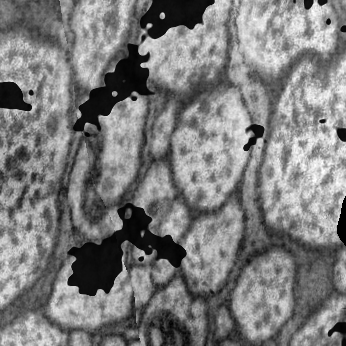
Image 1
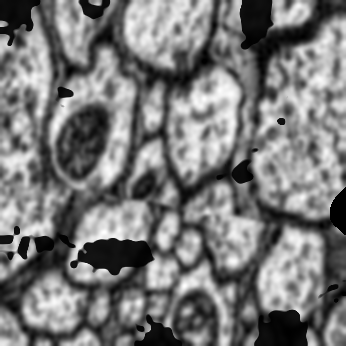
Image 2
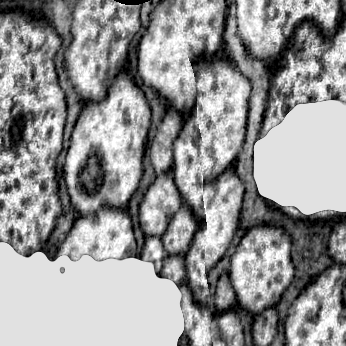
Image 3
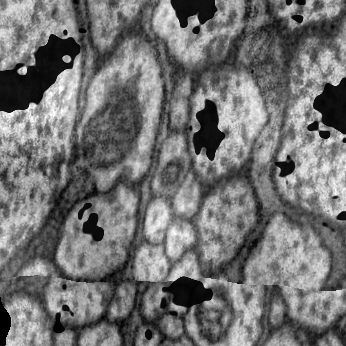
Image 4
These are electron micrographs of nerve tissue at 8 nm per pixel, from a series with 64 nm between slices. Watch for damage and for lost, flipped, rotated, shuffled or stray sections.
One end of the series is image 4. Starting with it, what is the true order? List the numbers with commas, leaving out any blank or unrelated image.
4, 2, 1, 3

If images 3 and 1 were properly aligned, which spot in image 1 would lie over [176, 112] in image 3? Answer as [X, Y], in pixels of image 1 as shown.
[171, 109]

